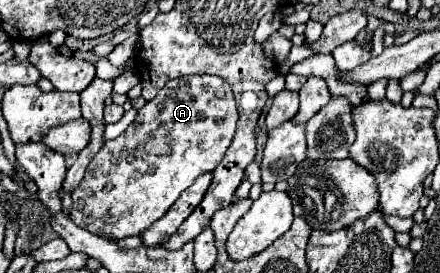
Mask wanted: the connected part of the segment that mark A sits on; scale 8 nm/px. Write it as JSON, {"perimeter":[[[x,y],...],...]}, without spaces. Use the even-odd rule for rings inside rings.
{"perimeter":[[[186,75],[168,81],[158,95],[148,101],[128,125],[128,129],[112,141],[106,141],[104,147],[90,161],[80,185],[72,191],[72,211],[70,219],[104,239],[124,239],[140,235],[146,227],[158,221],[172,203],[186,191],[198,175],[214,171],[216,165],[224,159],[224,151],[230,147],[236,133],[238,111],[230,85],[216,75]]]}

